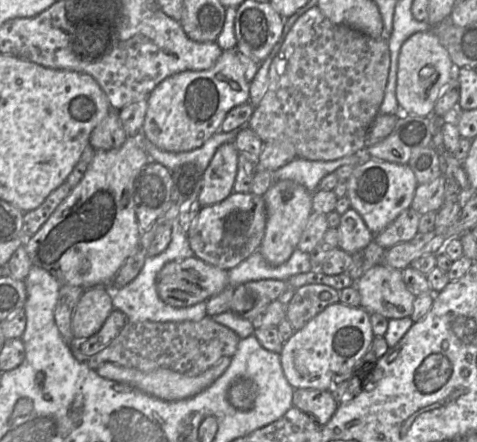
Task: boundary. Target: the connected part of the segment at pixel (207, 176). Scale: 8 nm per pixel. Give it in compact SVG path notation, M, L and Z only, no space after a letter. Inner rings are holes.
M225 143L216 150L202 176L198 195L202 207L219 203L233 192L238 155L234 143Z

